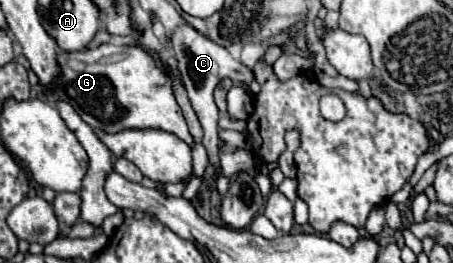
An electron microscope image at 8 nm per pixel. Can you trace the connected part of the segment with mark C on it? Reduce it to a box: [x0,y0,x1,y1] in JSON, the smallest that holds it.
[170,25,254,175]

